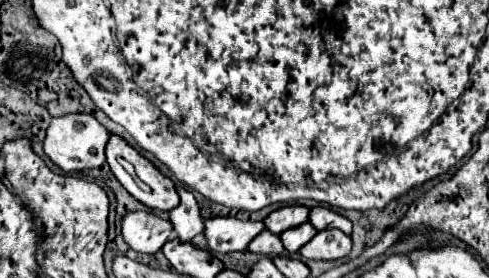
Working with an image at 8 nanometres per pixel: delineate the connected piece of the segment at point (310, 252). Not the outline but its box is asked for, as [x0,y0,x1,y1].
[299,230,351,260]

